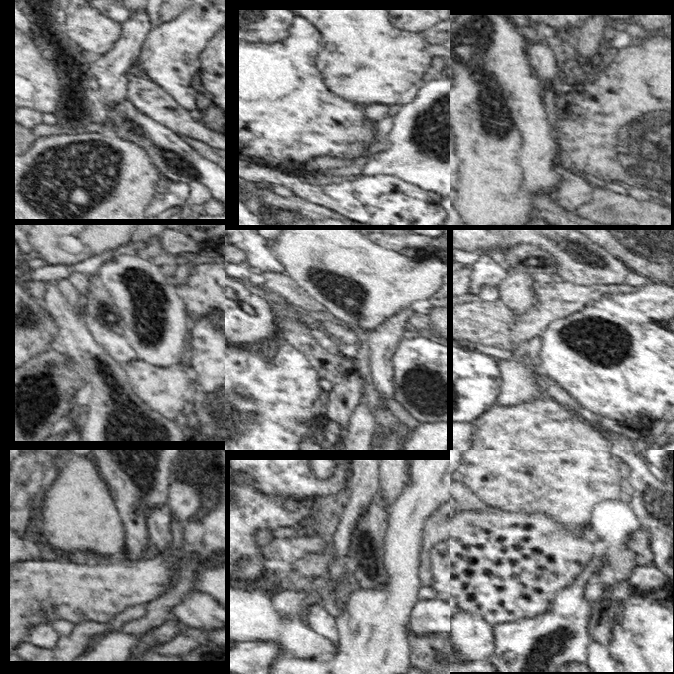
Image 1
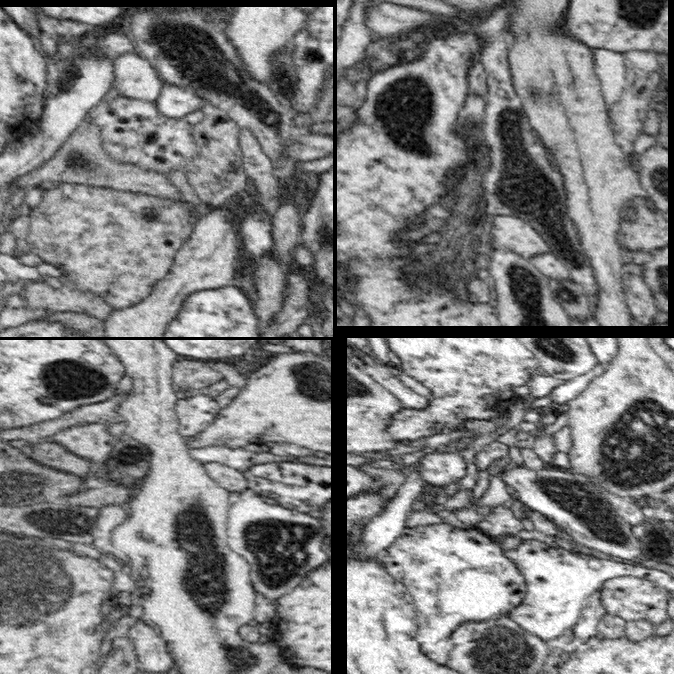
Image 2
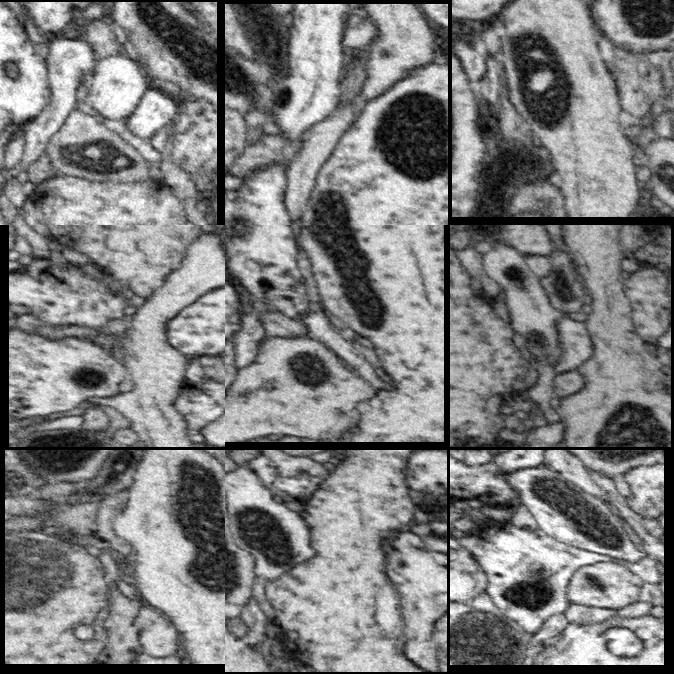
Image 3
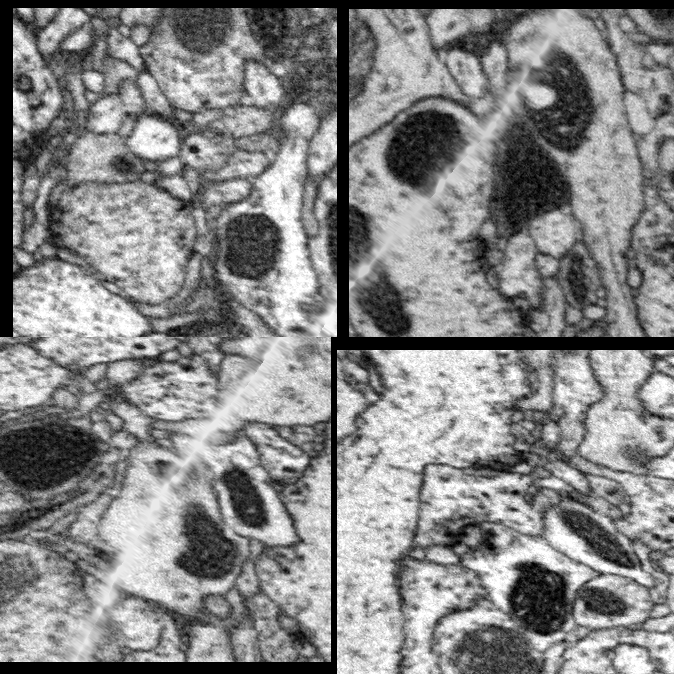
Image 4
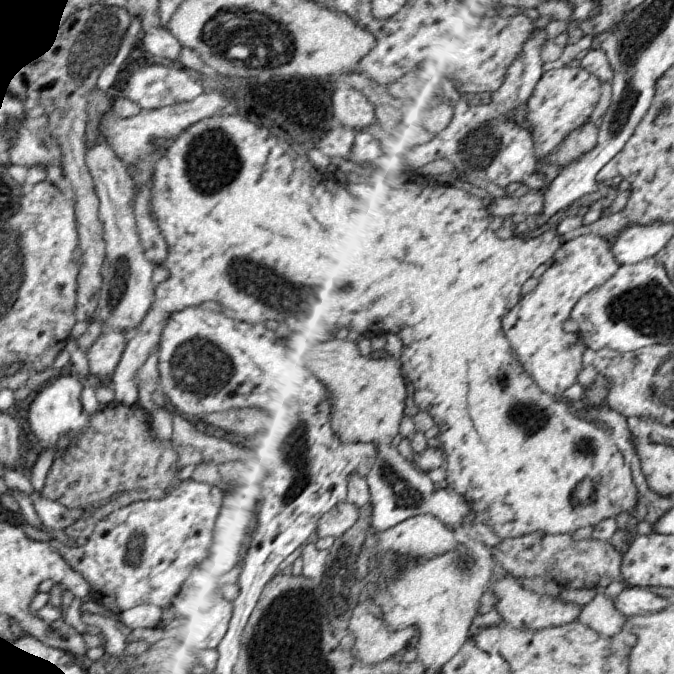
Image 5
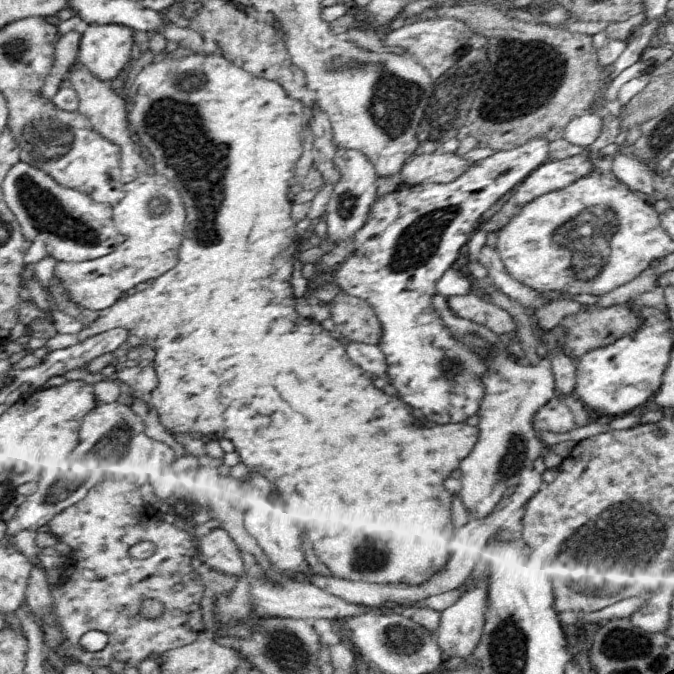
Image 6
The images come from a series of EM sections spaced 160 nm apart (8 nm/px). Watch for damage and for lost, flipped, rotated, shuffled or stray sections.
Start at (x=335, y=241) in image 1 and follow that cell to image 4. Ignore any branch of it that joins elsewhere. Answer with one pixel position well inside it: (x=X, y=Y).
(x=275, y=390)

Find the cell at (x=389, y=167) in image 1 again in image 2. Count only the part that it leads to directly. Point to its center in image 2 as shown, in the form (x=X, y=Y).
(x=283, y=546)

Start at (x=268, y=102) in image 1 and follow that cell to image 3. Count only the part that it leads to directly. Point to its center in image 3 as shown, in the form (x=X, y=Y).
(x=428, y=591)

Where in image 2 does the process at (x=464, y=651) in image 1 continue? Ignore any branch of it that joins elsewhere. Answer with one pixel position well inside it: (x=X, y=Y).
(x=134, y=76)

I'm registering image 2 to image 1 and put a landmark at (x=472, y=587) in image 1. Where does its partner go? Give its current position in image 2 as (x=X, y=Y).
(x=162, y=113)

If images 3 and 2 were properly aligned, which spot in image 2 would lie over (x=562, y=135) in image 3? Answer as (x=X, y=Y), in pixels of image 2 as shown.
(x=553, y=132)

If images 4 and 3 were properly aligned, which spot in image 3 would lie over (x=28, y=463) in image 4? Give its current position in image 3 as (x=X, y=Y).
(x=43, y=460)

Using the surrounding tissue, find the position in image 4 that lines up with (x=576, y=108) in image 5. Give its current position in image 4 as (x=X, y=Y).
(x=658, y=417)

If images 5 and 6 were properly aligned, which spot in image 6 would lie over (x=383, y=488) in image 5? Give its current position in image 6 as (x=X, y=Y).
(x=362, y=177)

